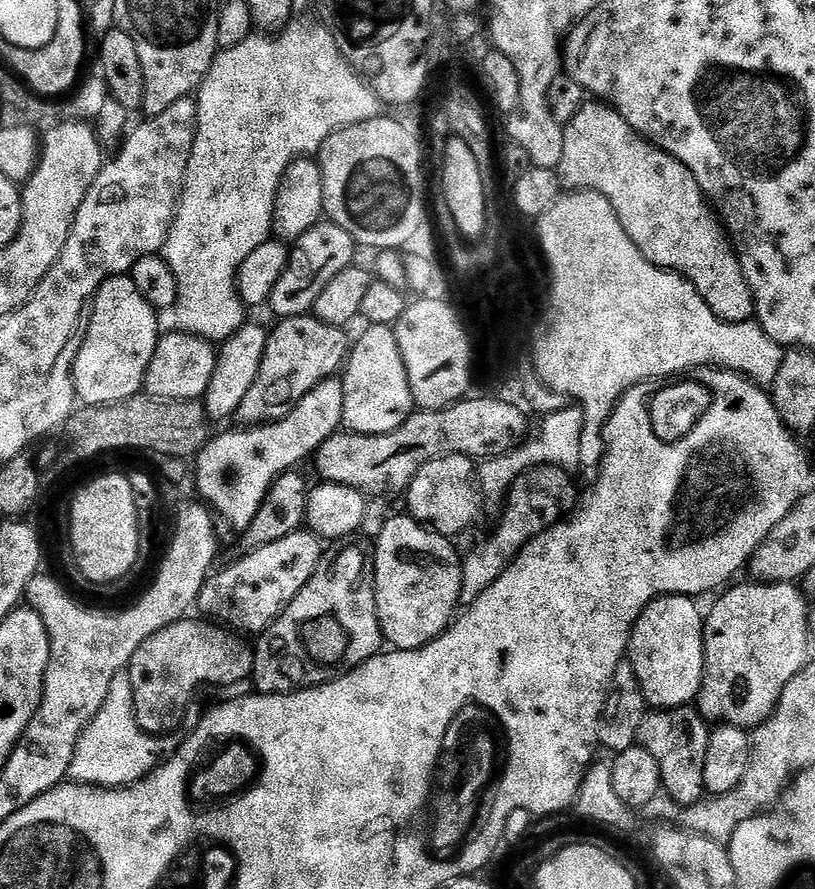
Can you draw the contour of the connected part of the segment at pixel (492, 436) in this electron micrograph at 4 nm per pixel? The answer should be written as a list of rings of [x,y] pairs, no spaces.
[[[484,396],[481,400],[472,400],[473,398],[465,398],[460,400],[457,404],[452,404],[448,408],[430,408],[427,410],[413,411],[406,423],[398,430],[387,432],[386,434],[362,434],[361,432],[354,432],[351,430],[341,430],[336,435],[326,438],[326,442],[322,442],[322,446],[314,453],[314,461],[316,460],[316,472],[320,475],[319,479],[325,484],[341,484],[342,486],[350,486],[354,490],[364,493],[365,497],[373,498],[372,496],[384,496],[387,492],[400,492],[400,494],[407,493],[408,487],[412,485],[412,479],[418,474],[418,470],[422,470],[422,466],[426,466],[426,462],[434,462],[443,456],[469,456],[471,460],[477,462],[497,460],[500,456],[506,456],[524,444],[529,439],[530,431],[528,432],[528,422],[530,416],[518,410],[517,406],[508,406],[505,402]]]

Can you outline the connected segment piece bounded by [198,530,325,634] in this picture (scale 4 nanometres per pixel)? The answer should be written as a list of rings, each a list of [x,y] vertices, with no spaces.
[[[301,530],[294,534],[290,534],[286,538],[278,538],[278,542],[270,542],[270,546],[262,546],[258,550],[241,555],[241,560],[234,561],[225,572],[218,573],[219,571],[217,571],[215,574],[209,575],[208,581],[202,586],[202,590],[200,591],[198,608],[201,608],[201,610],[205,612],[201,612],[205,617],[211,618],[213,621],[235,630],[237,633],[249,634],[248,632],[256,632],[255,634],[262,634],[282,615],[282,613],[284,613],[286,606],[290,606],[290,602],[294,602],[294,598],[298,598],[298,594],[302,589],[312,581],[313,574],[315,574],[317,568],[320,567],[322,561],[325,559],[323,547],[325,548],[325,545],[315,532],[311,530]]]

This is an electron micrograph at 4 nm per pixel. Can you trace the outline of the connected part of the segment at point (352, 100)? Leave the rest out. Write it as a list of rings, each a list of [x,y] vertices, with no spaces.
[[[293,19],[287,26],[275,34],[253,34],[246,38],[246,42],[238,42],[238,46],[217,51],[214,62],[201,82],[196,100],[196,141],[192,151],[192,162],[186,170],[184,188],[180,191],[180,202],[176,205],[176,218],[172,222],[172,229],[168,231],[168,241],[164,243],[162,255],[165,262],[174,270],[174,278],[178,278],[180,293],[176,299],[174,315],[180,319],[179,327],[189,332],[191,336],[200,336],[203,340],[223,342],[239,332],[246,323],[246,305],[236,288],[236,276],[240,267],[258,246],[262,246],[273,235],[272,219],[276,196],[280,192],[280,183],[285,172],[296,163],[301,154],[319,153],[321,146],[338,130],[364,124],[367,120],[375,120],[381,115],[382,101],[368,86],[368,81],[348,63],[348,59],[340,53],[340,47],[332,33],[323,23],[315,24],[312,20]]]

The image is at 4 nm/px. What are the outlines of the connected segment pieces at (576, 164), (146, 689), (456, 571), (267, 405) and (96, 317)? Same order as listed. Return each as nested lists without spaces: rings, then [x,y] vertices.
[[[588,102],[566,125],[564,153],[558,169],[565,189],[597,192],[612,203],[626,234],[649,262],[689,280],[700,296],[726,324],[747,324],[756,315],[756,299],[744,277],[744,267],[713,205],[698,186],[694,174],[669,152],[651,144],[624,121],[622,114],[603,102]]]
[[[204,618],[192,619],[176,620],[170,626],[158,630],[158,634],[154,634],[146,642],[142,642],[142,646],[138,646],[134,658],[128,663],[126,677],[128,676],[128,684],[132,687],[132,710],[136,713],[140,729],[149,732],[151,736],[163,737],[164,732],[174,731],[183,722],[192,695],[203,684],[240,684],[252,675],[254,648],[251,643],[247,644],[244,641],[247,639],[243,635]]]
[[[407,514],[396,516],[381,526],[380,537],[376,540],[376,552],[374,548],[376,613],[385,641],[393,649],[405,652],[426,646],[431,640],[437,640],[457,619],[461,607],[464,566],[461,553],[456,553],[452,544],[455,543],[449,537],[441,536],[439,532],[420,524]]]
[[[314,314],[289,316],[271,331],[260,373],[250,386],[250,394],[242,398],[238,413],[239,423],[244,426],[259,426],[285,420],[291,412],[324,380],[335,377],[345,367],[350,355],[350,339],[347,331],[322,322]]]
[[[131,275],[115,276],[102,282],[90,301],[84,341],[82,336],[76,360],[71,361],[72,381],[81,405],[97,408],[141,395],[150,358],[154,358],[154,350],[162,335],[160,320],[156,316],[159,316],[157,309],[142,298],[142,290],[134,286]]]

